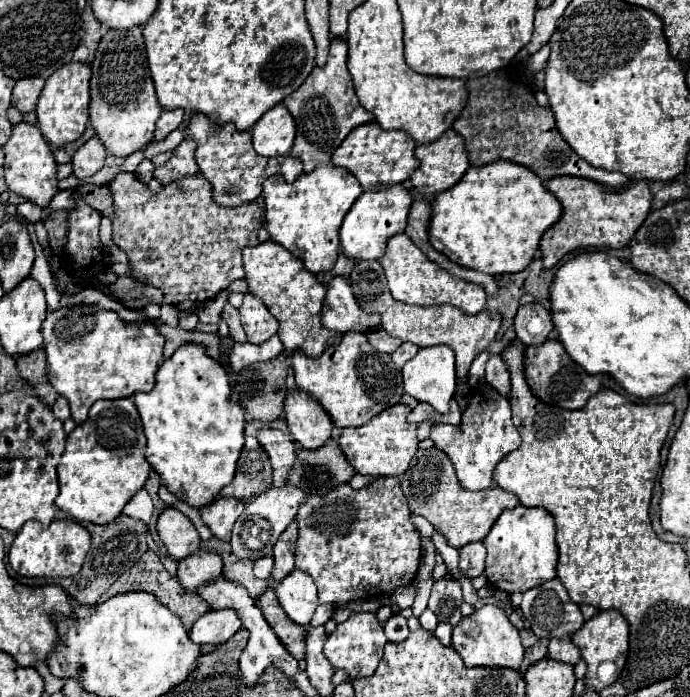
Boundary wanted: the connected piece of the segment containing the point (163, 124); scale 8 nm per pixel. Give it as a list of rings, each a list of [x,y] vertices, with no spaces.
[[[174,109],[174,111],[162,111],[158,123],[156,123],[156,133],[154,133],[154,141],[164,139],[170,131],[178,129],[184,121],[184,109]]]

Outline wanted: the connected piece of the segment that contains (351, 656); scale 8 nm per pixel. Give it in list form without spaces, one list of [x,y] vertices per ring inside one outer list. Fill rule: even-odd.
[[[354,613],[344,623],[338,623],[336,631],[328,635],[324,645],[324,655],[334,669],[344,669],[350,675],[350,679],[370,677],[380,663],[386,643],[388,639],[384,635],[384,629],[374,613]]]

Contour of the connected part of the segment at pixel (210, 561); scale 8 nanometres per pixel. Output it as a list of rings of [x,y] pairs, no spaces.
[[[200,549],[192,557],[178,561],[178,579],[186,591],[196,591],[218,577],[222,577],[222,561],[212,551]]]

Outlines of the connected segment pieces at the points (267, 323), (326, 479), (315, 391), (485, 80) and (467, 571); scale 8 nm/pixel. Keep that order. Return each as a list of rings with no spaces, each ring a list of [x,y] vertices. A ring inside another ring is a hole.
[[[246,293],[246,299],[242,303],[240,321],[248,335],[250,343],[264,343],[272,335],[278,333],[278,321],[272,317],[272,313],[262,305],[262,301],[250,293]]]
[[[336,439],[314,451],[298,451],[288,483],[304,489],[306,495],[324,495],[338,485],[348,483],[356,475],[354,467],[346,461]]]
[[[344,333],[342,341],[334,347],[328,347],[320,357],[308,357],[306,353],[292,353],[292,369],[296,375],[296,385],[300,391],[306,391],[308,395],[312,395],[324,409],[326,413],[332,417],[336,427],[358,427],[368,423],[374,415],[378,415],[380,411],[388,409],[390,405],[400,403],[400,397],[404,393],[402,387],[402,375],[390,369],[390,355],[380,355],[374,353],[372,347],[368,345],[366,333]]]
[[[494,71],[478,79],[468,79],[466,83],[468,99],[462,113],[454,119],[452,129],[464,137],[470,165],[486,165],[496,159],[506,159],[532,169],[540,179],[552,179],[556,175],[578,175],[596,179],[610,187],[622,187],[630,181],[630,177],[622,173],[608,173],[580,159],[558,133],[552,111],[538,107],[532,89],[522,81],[512,79],[510,75],[504,75],[500,71]],[[526,99],[528,99],[526,113],[518,113],[518,107],[522,107]]]
[[[476,541],[476,543],[468,543],[464,547],[458,549],[460,553],[460,571],[472,579],[472,577],[478,577],[484,573],[484,559],[486,559],[486,547],[482,541]]]

